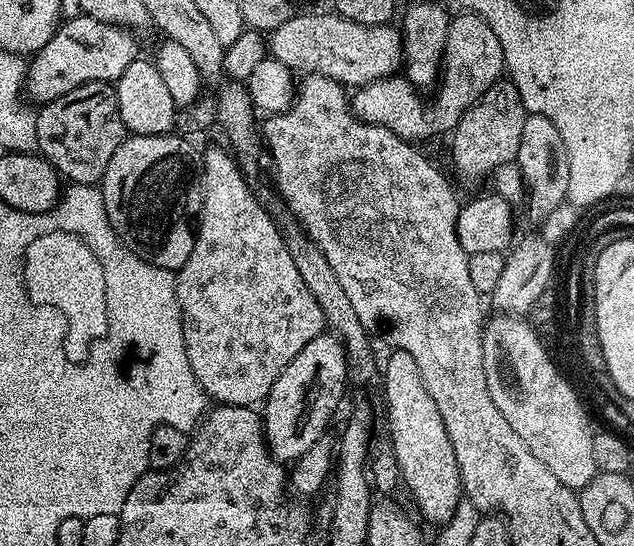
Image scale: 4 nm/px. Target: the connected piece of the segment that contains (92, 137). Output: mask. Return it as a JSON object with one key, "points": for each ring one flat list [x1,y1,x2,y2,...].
{"points":[[108,81,83,83,59,99,46,101,37,114,36,148,55,166,66,182,97,185,111,163,111,155,125,142,127,130,119,115,116,88]]}

